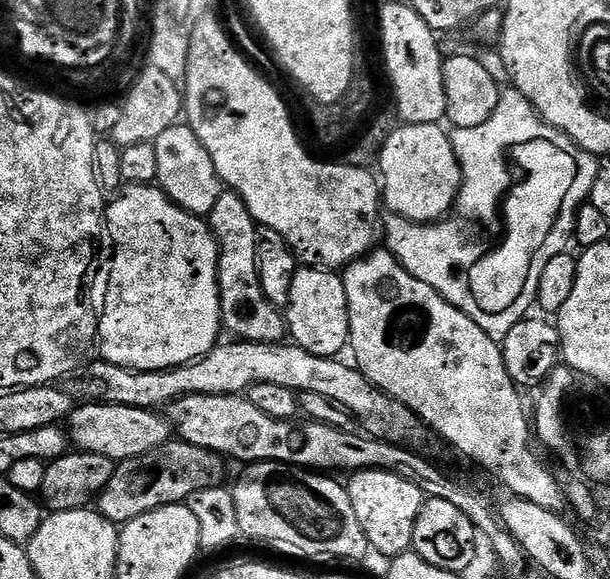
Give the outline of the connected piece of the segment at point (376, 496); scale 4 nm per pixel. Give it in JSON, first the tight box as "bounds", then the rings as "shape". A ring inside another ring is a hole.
{"bounds":[347,468,423,558],"shape":[[[363,468],[348,477],[347,487],[351,506],[355,506],[355,518],[359,518],[359,526],[363,526],[363,534],[367,534],[367,542],[374,553],[392,558],[401,556],[413,547],[415,522],[421,513],[423,497],[419,486],[411,486],[407,478],[399,478],[399,474],[384,472],[378,468]]]}

